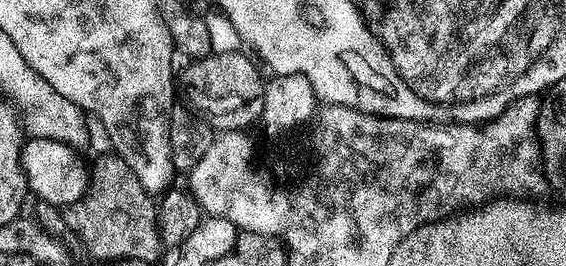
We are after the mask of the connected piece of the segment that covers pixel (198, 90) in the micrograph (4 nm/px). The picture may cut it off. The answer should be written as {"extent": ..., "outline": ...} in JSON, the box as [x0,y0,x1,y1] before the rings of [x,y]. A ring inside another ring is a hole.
{"extent":[178,52,265,114],"outline":[[[212,52],[205,58],[196,58],[191,61],[189,68],[185,68],[185,72],[178,75],[178,89],[179,86],[183,89],[188,104],[192,106],[188,107],[192,111],[200,112],[199,110],[204,110],[207,114],[235,114],[242,106],[247,106],[250,102],[258,103],[263,96],[265,78],[259,75],[260,67],[254,61],[252,62],[243,54],[218,54],[218,52]]]}

